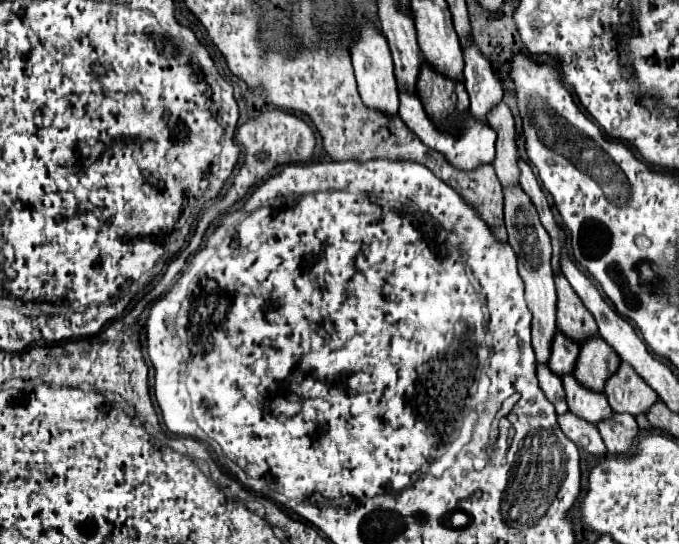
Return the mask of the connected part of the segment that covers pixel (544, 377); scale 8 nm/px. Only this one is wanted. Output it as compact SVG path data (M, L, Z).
M537 363L537 379L539 379L539 387L543 389L545 397L555 405L557 413L565 413L567 403L565 403L565 391L563 391L561 377L555 375L545 363Z

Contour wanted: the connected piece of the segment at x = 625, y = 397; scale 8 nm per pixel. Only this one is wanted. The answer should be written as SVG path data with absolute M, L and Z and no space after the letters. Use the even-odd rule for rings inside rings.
M625 361L619 363L617 371L605 381L605 395L615 413L647 413L647 409L657 401L657 393L631 369Z

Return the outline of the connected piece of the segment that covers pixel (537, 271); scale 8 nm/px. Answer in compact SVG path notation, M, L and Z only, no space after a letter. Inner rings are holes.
M517 185L503 187L505 195L505 227L509 233L509 243L517 253L519 259L519 275L525 283L525 299L529 311L533 313L531 333L533 333L533 349L537 361L549 361L549 341L553 341L553 333L557 331L555 325L555 283L553 283L553 269L551 269L551 239L545 227L539 221L539 213L533 207L531 197Z

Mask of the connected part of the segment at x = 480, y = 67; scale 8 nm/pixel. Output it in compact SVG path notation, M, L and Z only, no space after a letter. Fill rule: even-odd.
M467 37L469 45L463 47L463 59L465 59L465 87L471 99L469 111L475 117L485 117L485 113L497 105L497 101L503 99L501 83L497 75L493 73L491 63L483 57L481 49L475 45L473 37Z

